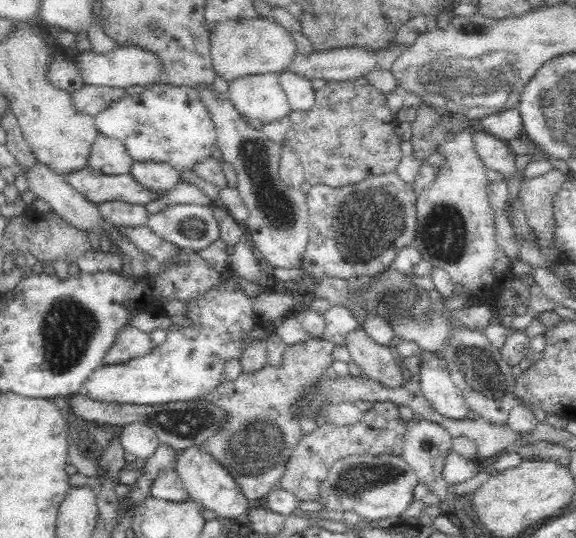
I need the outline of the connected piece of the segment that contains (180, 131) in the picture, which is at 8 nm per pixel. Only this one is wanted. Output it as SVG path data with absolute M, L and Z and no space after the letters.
M156 82L147 87L145 86L145 91L138 95L125 94L107 105L99 113L96 113L94 115L94 124L101 135L122 141L133 161L166 161L177 169L179 177L181 177L183 169L192 171L196 161L211 156L213 145L216 145L214 121L201 100L198 99L195 88L189 85Z

